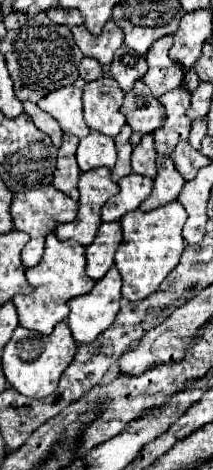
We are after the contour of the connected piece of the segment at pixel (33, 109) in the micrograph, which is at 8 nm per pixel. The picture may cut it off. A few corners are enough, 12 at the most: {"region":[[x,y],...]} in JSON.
{"region":[[23,102],[41,132],[61,146],[61,128],[47,112],[33,102]]}

